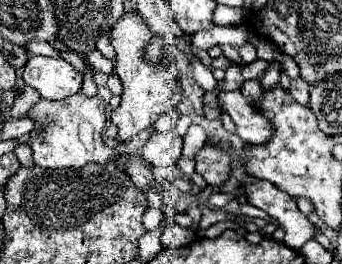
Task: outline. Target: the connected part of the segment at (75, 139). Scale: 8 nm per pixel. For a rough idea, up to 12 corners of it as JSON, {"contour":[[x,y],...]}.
{"contour":[[83,93],[27,111],[45,169],[103,163],[105,103]]}

